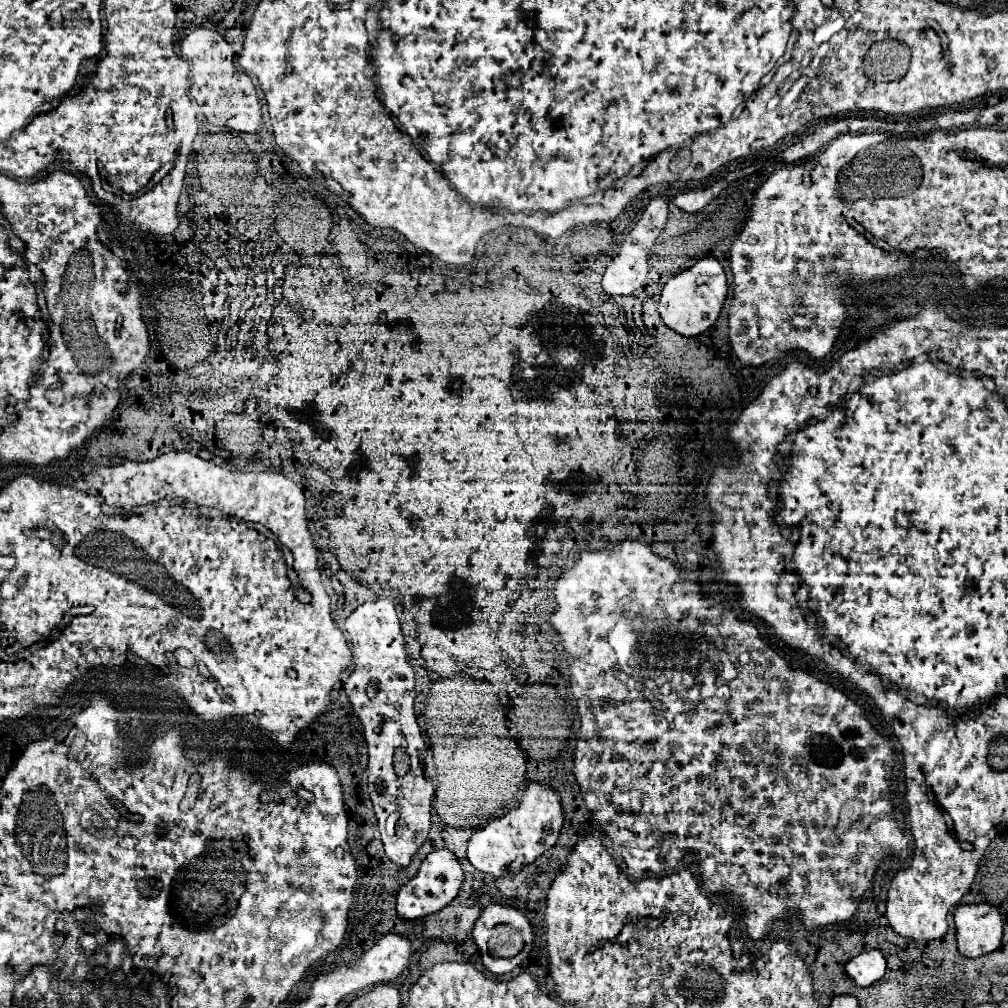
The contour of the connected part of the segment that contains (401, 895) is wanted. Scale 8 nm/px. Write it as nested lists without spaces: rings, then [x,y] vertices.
[[[436,849],[422,861],[416,877],[412,877],[398,891],[396,911],[402,919],[418,919],[418,917],[436,913],[458,895],[462,883],[464,883],[464,871],[462,871],[462,865],[460,865],[458,857],[450,849]]]

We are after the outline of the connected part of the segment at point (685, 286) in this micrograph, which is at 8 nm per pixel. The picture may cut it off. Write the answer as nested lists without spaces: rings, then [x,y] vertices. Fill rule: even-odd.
[[[712,255],[702,257],[690,269],[672,277],[664,285],[662,295],[660,295],[658,313],[660,313],[662,321],[676,333],[680,333],[684,337],[696,337],[714,325],[714,321],[718,319],[720,309],[726,301],[726,295],[728,295],[728,283],[726,283],[724,267]]]

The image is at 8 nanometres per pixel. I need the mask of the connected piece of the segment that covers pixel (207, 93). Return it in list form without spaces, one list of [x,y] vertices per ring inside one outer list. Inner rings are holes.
[[[198,27],[182,41],[182,55],[190,63],[190,93],[202,107],[204,117],[212,125],[228,125],[234,131],[256,133],[262,129],[260,99],[252,79],[246,73],[240,73],[234,63],[232,45],[214,29]]]

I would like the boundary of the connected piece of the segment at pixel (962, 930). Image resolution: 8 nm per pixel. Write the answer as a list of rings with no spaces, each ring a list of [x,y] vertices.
[[[958,905],[954,911],[958,951],[966,957],[992,953],[1002,943],[1002,917],[992,905]]]

